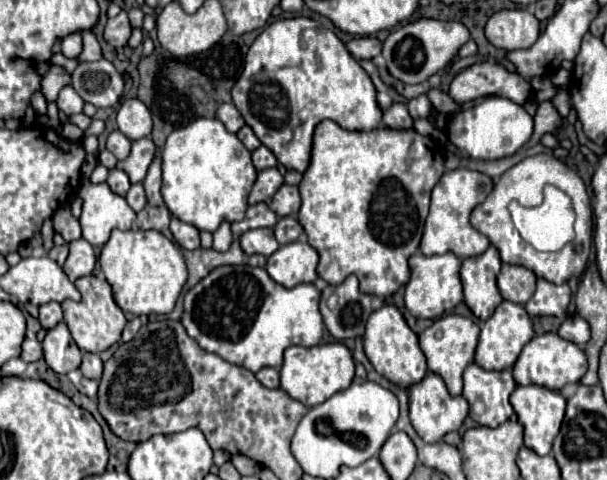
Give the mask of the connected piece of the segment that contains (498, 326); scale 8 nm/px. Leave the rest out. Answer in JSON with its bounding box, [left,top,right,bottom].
[475,301,533,371]

